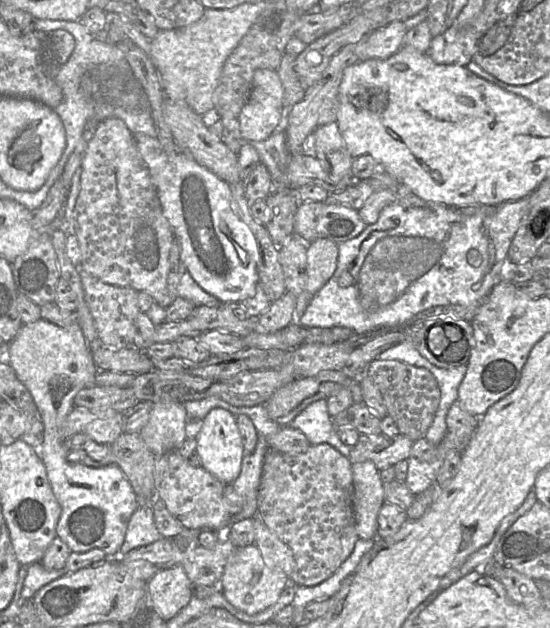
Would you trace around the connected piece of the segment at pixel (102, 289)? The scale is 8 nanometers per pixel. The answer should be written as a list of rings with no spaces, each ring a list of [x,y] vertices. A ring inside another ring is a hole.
[[[80,271],[84,299],[93,318],[97,336],[104,347],[122,349],[132,347],[136,333],[135,320],[140,313],[137,294],[133,288],[103,283],[98,278]]]

